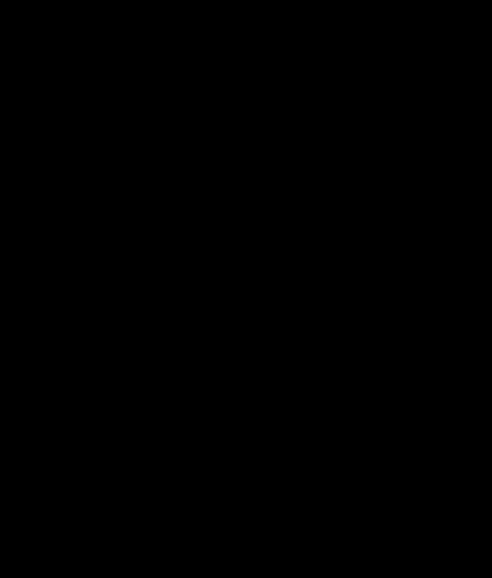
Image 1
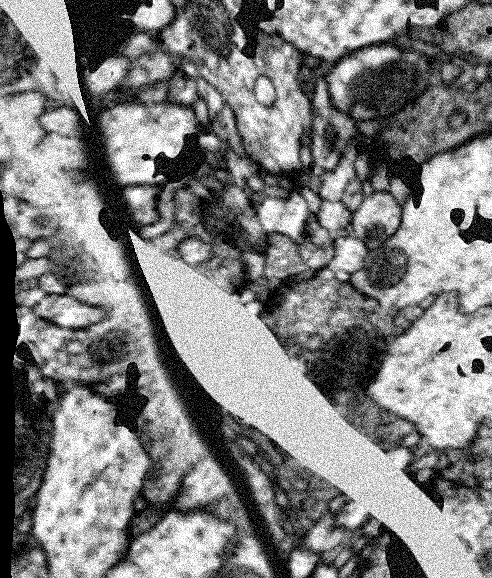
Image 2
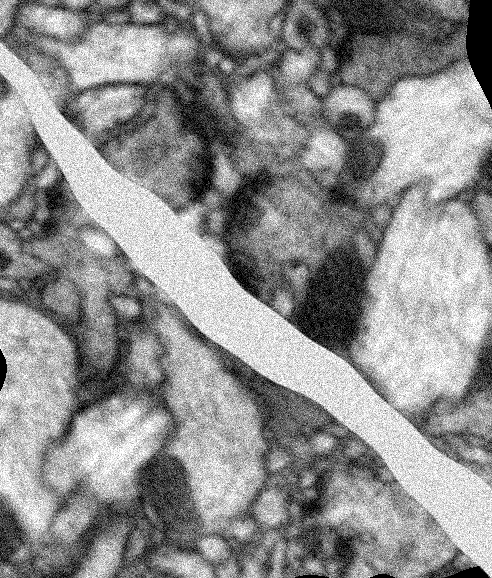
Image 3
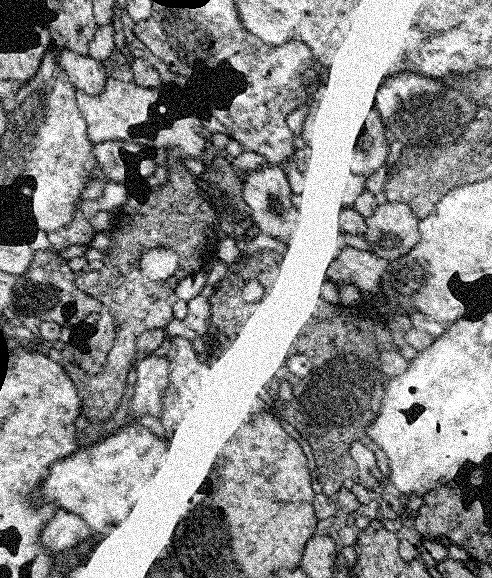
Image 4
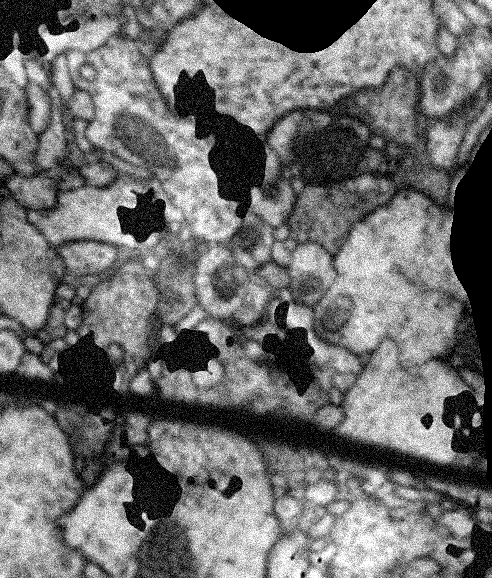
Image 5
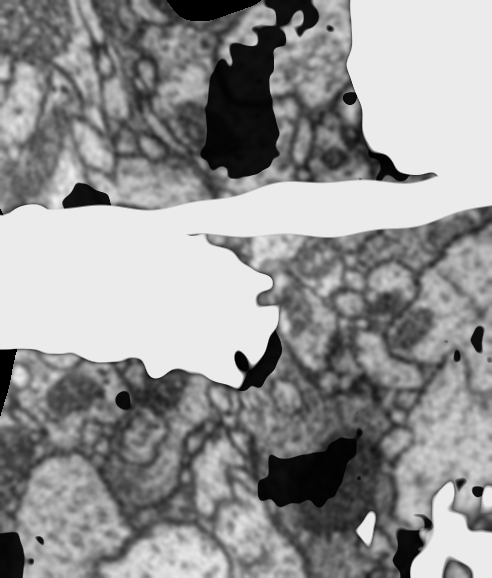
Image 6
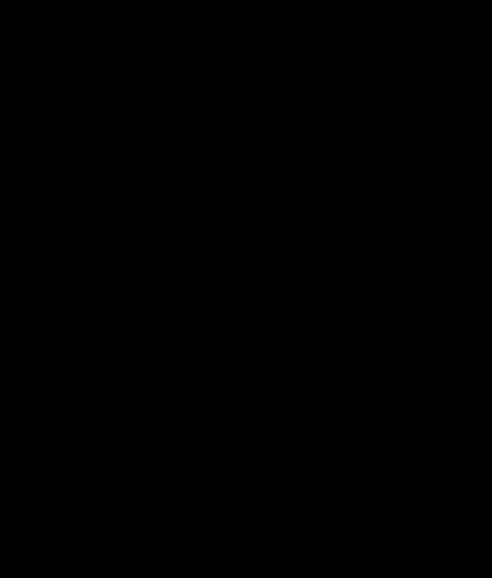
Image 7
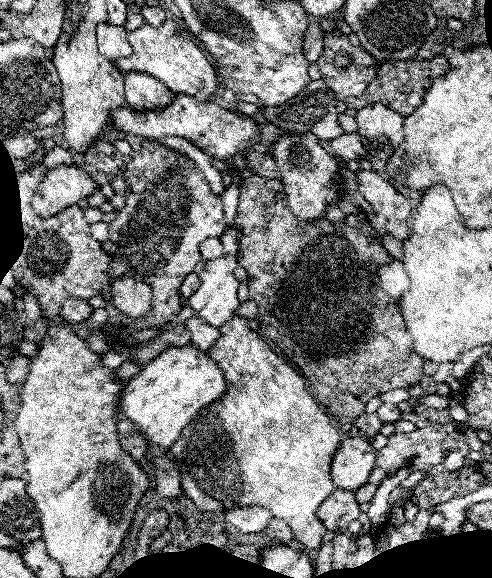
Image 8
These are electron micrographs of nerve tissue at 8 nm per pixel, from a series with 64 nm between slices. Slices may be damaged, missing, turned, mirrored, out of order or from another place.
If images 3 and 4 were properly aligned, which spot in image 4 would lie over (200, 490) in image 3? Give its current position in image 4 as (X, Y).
(244, 537)

